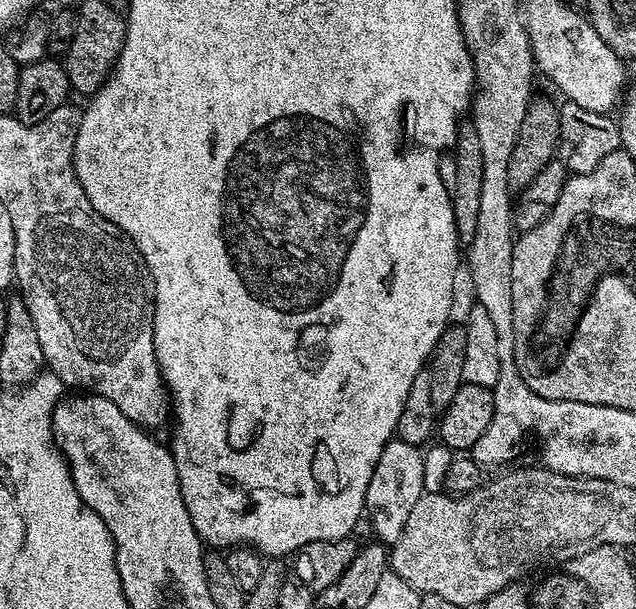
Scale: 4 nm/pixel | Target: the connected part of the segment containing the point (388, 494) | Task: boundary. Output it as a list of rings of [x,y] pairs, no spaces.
[[[393,438],[385,446],[376,462],[376,469],[369,480],[366,493],[366,512],[372,524],[373,534],[380,542],[392,546],[403,535],[404,525],[412,507],[425,493],[423,488],[423,451],[399,438]]]

